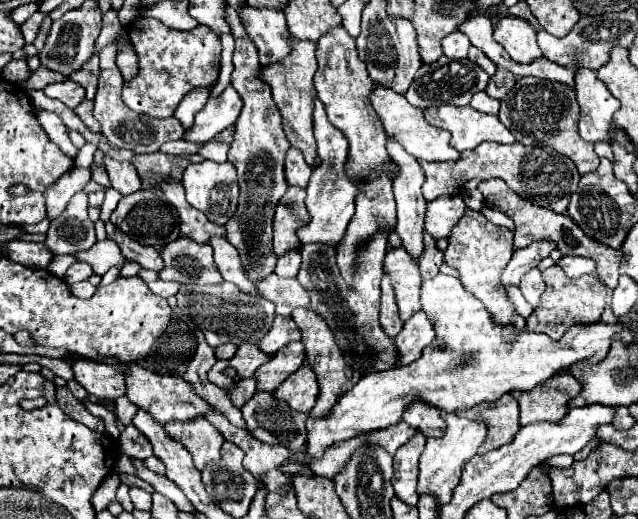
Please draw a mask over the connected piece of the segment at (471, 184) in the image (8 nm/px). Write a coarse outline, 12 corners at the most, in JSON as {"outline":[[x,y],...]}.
{"outline":[[481,143],[459,161],[421,163],[423,197],[463,195],[499,177],[565,213],[571,159],[521,143]]}

